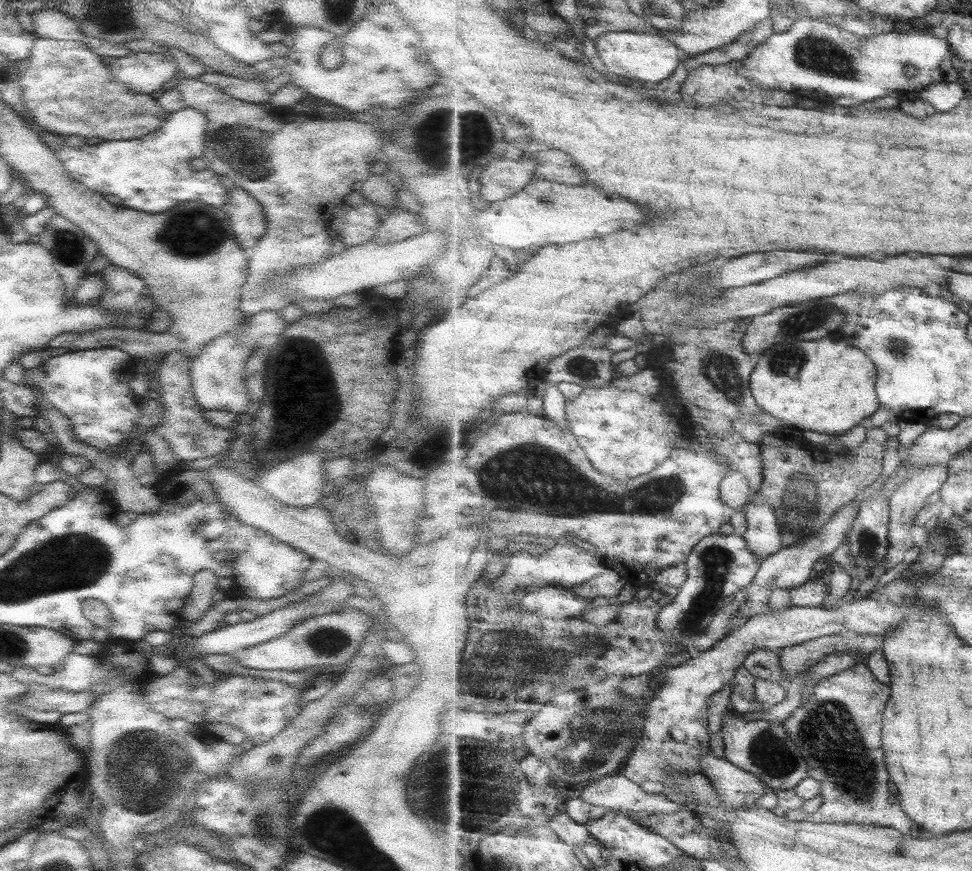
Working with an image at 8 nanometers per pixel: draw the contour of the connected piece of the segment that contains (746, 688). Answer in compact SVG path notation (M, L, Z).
M743 665L737 667L736 681L731 689L732 711L743 716L751 716L753 712L763 712L765 706L755 697L756 678Z

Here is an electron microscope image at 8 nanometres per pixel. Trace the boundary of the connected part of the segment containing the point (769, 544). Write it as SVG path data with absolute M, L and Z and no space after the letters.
M760 490L755 491L754 498L743 511L748 520L744 537L758 559L764 561L779 552L784 547L781 525L771 505L760 495Z

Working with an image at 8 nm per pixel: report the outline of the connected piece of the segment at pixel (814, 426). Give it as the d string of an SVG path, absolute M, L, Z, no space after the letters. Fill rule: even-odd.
M829 338L789 342L766 350L756 359L750 378L752 395L762 410L791 428L840 435L862 425L880 408L876 364L865 352Z

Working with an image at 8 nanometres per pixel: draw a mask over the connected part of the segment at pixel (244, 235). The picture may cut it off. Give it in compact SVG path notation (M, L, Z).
M231 186L229 193L225 209L230 219L232 235L241 248L252 248L265 232L267 226L265 213L259 202L247 191Z

